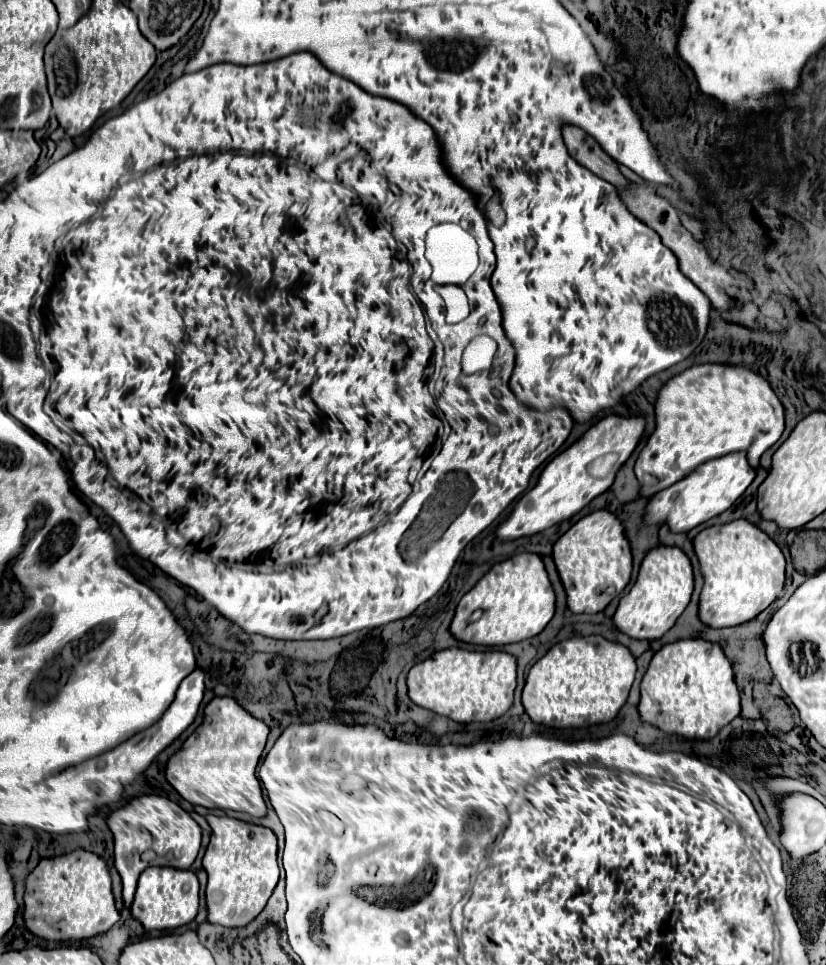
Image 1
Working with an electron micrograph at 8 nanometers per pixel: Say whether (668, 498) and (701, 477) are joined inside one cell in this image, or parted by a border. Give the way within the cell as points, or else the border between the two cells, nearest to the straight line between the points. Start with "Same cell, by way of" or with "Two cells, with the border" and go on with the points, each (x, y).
Same cell, by way of (671, 491)

